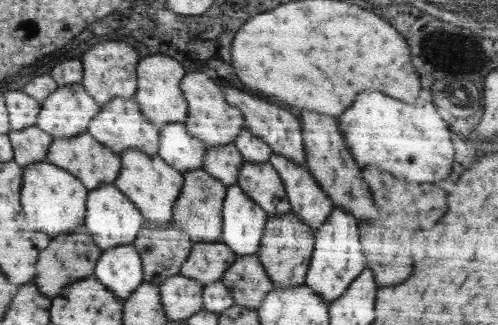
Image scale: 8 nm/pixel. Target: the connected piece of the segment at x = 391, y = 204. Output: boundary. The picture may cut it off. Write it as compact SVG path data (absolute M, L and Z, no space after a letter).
M368 168L364 170L364 178L372 182L372 194L376 194L375 207L379 208L379 217L374 221L358 222L363 250L367 254L367 268L375 272L376 280L380 280L380 288L394 284L400 286L400 282L416 274L416 258L412 258L410 242L416 242L420 230L424 234L424 230L430 230L442 216L448 218L446 200L448 200L448 210L452 210L452 194L448 196L444 190L432 184L406 184L390 174Z

